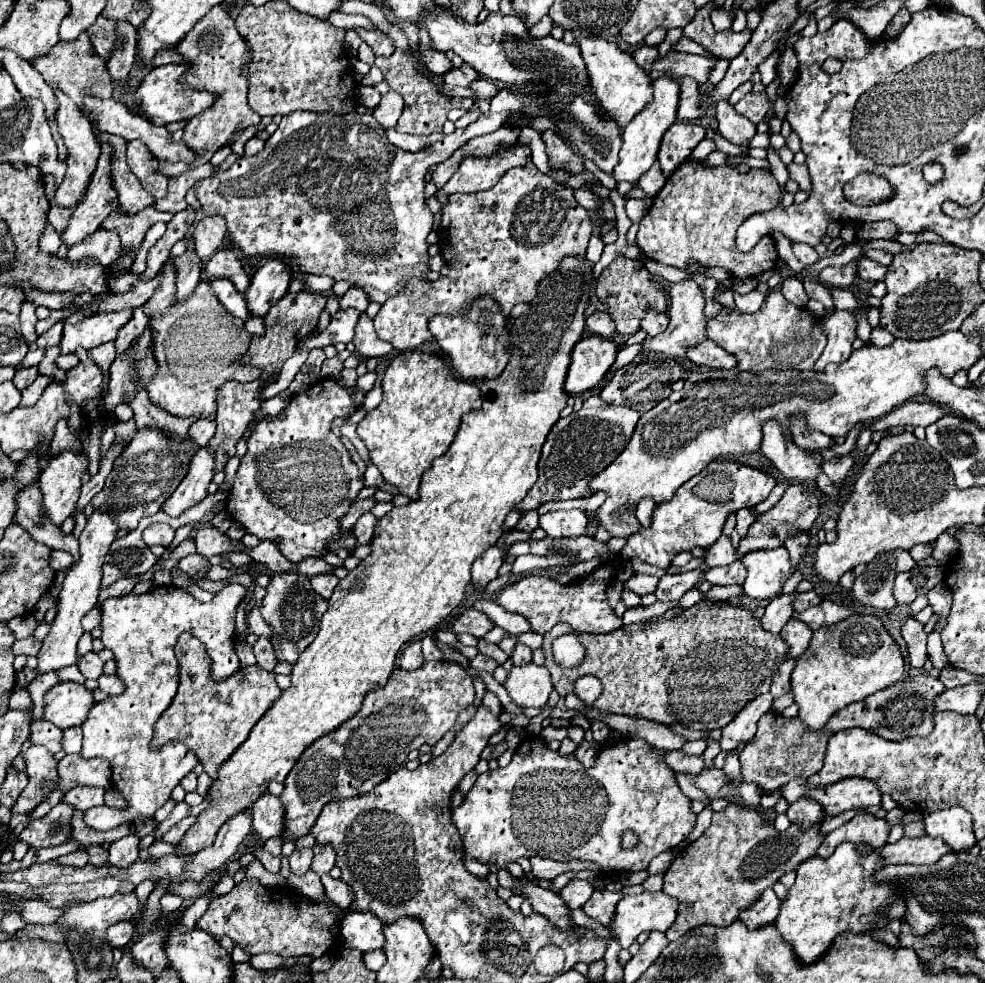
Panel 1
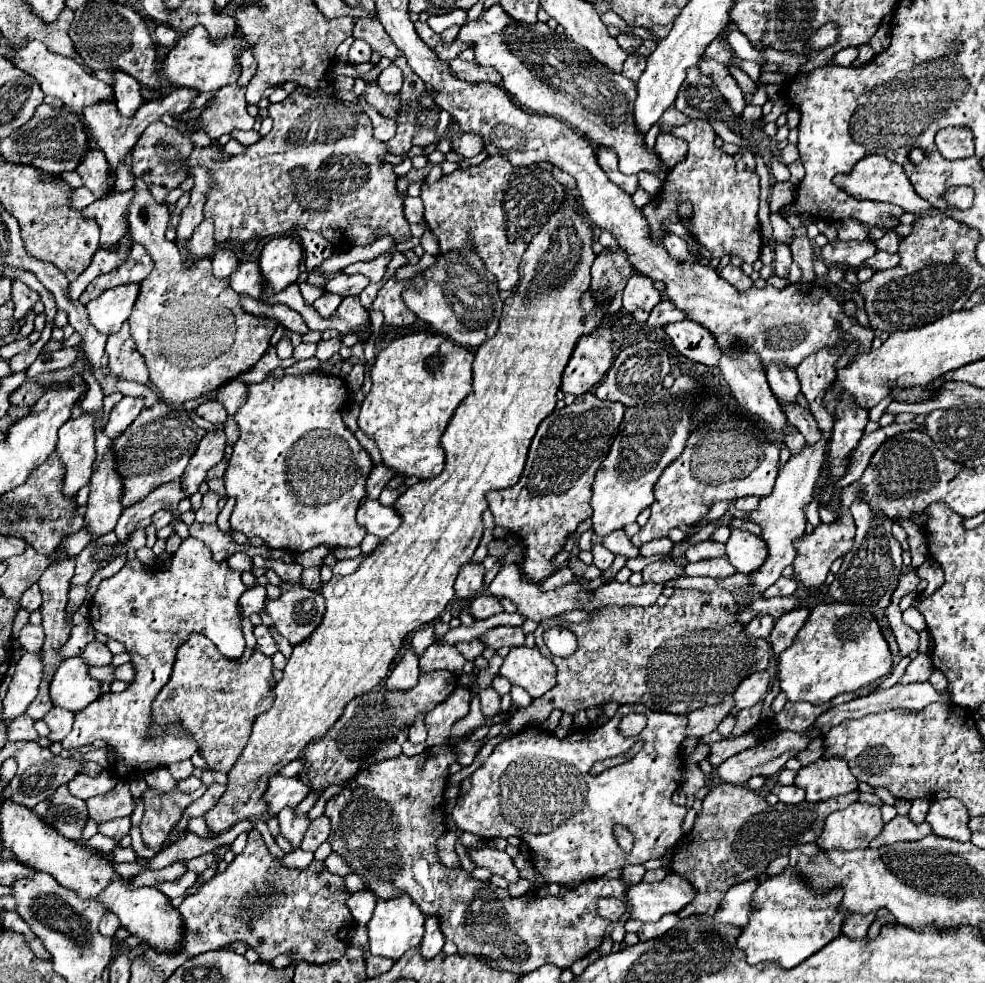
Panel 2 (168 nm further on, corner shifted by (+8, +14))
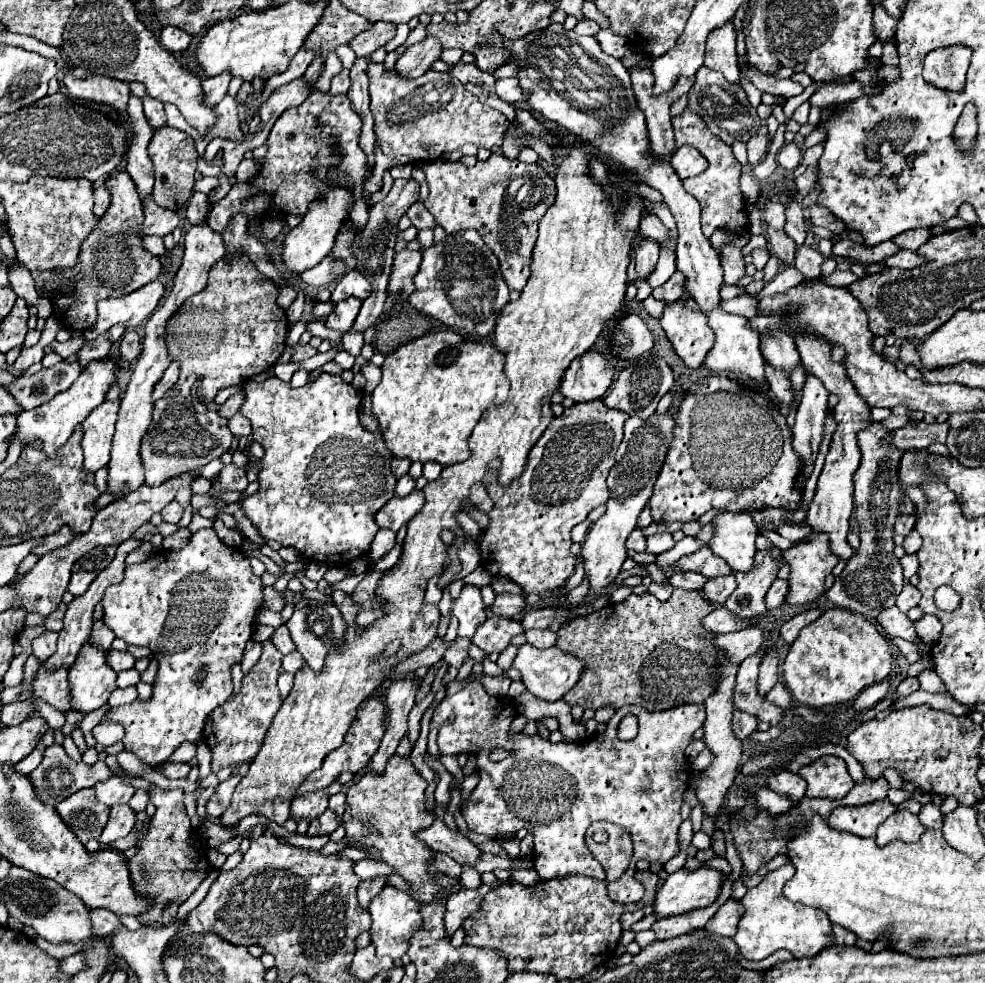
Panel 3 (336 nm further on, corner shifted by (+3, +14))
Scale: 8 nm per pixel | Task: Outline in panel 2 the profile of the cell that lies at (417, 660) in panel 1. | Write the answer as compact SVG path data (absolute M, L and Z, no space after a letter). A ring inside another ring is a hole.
M409 645L405 649L405 655L397 661L391 675L387 677L385 689L411 689L415 687L417 677L419 677L419 659L413 645Z

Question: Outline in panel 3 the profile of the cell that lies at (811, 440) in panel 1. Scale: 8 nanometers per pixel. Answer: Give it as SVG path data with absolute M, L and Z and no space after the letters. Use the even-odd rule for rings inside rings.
M772 329L772 333L762 333L760 349L764 359L776 369L790 373L800 363L792 335L784 333L782 329Z

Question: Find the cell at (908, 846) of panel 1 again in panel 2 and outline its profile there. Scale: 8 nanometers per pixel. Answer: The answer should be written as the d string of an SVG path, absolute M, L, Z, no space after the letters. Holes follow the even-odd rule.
M897 815L895 819L891 819L883 831L869 843L871 849L879 849L883 845L893 845L897 841L919 841L927 835L931 835L931 825L927 825L927 821L923 821L921 825L915 825L907 815Z

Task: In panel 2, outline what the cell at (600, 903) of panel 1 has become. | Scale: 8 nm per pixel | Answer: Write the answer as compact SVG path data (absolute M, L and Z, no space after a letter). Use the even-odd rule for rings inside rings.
M601 897L597 901L597 913L609 921L617 921L625 913L625 901L617 897Z

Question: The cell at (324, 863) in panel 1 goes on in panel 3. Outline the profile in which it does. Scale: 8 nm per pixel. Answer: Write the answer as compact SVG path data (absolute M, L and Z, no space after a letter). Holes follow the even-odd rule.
M326 809L320 817L316 817L316 821L310 821L310 827L308 827L308 835L314 837L314 835L324 835L324 833L332 833L336 827L340 825L336 813L332 809Z

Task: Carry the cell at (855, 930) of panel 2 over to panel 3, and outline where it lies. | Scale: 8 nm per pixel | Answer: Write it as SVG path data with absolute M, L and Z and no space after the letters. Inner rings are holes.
M834 925L832 929L832 945L854 945L856 943L856 935L840 925Z

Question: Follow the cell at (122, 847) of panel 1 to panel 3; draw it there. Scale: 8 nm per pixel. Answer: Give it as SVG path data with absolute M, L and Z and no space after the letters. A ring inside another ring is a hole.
M114 805L110 811L110 819L98 841L104 845L110 845L116 839L126 837L132 831L134 823L136 823L136 813L128 805Z

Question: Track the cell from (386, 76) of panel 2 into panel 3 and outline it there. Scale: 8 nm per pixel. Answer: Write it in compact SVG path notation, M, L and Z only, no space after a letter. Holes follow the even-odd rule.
M428 35L426 39L422 39L420 43L408 47L402 53L402 57L396 63L396 69L400 71L402 77L408 77L408 79L420 77L438 59L440 51L442 51L440 41L436 41L436 37L432 37L432 35Z

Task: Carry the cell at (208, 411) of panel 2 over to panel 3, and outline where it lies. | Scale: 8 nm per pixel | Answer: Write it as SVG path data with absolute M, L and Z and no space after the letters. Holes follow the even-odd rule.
M238 391L236 395L232 395L224 405L218 407L218 413L226 419L232 419L238 411L240 411L240 405L244 403L244 391Z

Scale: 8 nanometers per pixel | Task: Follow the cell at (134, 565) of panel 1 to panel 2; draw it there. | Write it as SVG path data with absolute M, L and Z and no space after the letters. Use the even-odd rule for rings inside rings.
M139 529L131 533L127 541L117 541L117 535L111 531L97 541L91 541L75 559L75 575L71 579L73 585L85 585L91 581L91 577L103 569L109 561L113 561L117 555L125 555L129 549L137 551L145 547L145 529Z

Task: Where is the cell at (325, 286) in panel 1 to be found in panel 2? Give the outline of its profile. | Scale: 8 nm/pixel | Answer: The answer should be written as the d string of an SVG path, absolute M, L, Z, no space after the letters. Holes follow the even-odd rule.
M381 237L381 239L373 241L367 247L347 247L347 249L335 251L329 259L325 259L321 265L317 265L317 271L325 273L325 275L335 275L335 273L343 271L349 263L355 263L355 261L371 261L371 259L379 257L381 253L385 253L391 247L393 247L391 237Z

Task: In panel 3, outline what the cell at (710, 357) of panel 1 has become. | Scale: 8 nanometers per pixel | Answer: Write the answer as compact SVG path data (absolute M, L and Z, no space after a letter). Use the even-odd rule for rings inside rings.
M682 301L668 303L660 317L660 325L684 365L694 369L700 367L714 341L714 333L708 329L704 313L690 311Z

